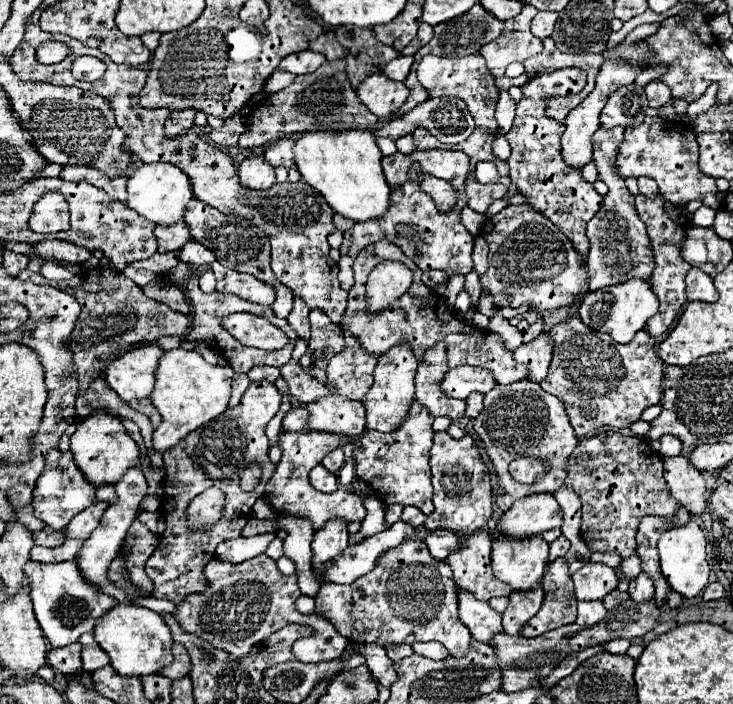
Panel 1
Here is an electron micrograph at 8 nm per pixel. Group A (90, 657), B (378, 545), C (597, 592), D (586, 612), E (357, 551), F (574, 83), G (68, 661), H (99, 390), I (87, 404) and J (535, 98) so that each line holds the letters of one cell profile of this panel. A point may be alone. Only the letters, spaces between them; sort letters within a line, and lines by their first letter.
A
B E
C
D
F J
G
H I

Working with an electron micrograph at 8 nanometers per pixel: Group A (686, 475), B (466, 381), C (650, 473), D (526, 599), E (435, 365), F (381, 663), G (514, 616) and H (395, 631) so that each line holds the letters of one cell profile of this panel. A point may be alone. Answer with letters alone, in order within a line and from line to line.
A
B
C
D G
E
F
H

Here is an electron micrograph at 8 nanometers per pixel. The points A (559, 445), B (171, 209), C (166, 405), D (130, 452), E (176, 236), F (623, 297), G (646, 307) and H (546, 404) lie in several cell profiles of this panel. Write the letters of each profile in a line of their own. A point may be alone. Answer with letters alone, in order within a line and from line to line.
A H
B
C
D
E
F G

